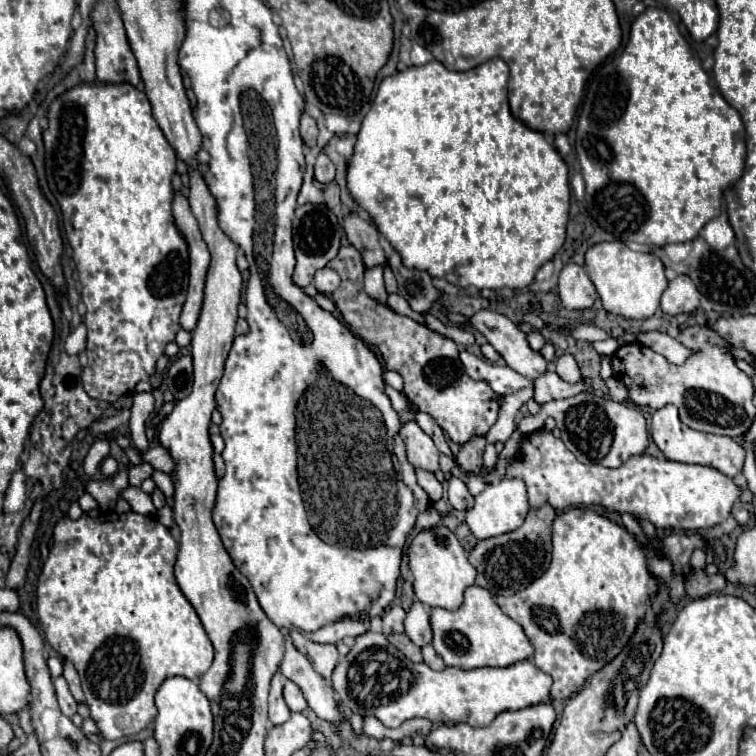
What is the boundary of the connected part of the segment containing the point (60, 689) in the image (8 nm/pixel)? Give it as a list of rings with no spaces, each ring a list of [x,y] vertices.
[[[63,676],[55,678],[55,690],[57,690],[57,700],[59,700],[61,712],[71,718],[77,712],[77,702],[75,702],[73,694],[69,692],[69,686],[67,686],[67,682],[65,682]]]

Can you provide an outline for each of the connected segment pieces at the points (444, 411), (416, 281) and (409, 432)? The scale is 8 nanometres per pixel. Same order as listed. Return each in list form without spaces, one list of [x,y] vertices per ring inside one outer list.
[[[343,246],[339,250],[339,256],[335,260],[331,260],[331,264],[327,264],[331,270],[335,270],[341,276],[341,286],[333,292],[333,302],[339,308],[339,312],[343,314],[345,322],[355,328],[355,332],[367,342],[379,348],[385,366],[389,370],[395,370],[403,376],[405,382],[405,396],[423,412],[429,412],[437,424],[443,428],[443,432],[457,444],[465,444],[475,436],[485,436],[489,432],[489,428],[497,422],[499,418],[499,410],[501,410],[501,396],[497,392],[491,390],[491,386],[485,380],[473,380],[471,376],[467,376],[467,372],[463,372],[463,364],[459,360],[459,352],[457,352],[457,344],[433,330],[429,330],[425,324],[419,324],[407,316],[401,316],[397,312],[393,312],[387,304],[377,302],[375,298],[371,298],[365,288],[363,288],[363,274],[365,274],[365,264],[361,258],[361,252],[355,246]]]
[[[397,252],[389,256],[389,266],[397,278],[401,296],[409,302],[413,310],[425,314],[435,302],[441,300],[443,292],[433,286],[433,278],[425,270],[403,266],[403,260]]]
[[[405,422],[399,434],[407,446],[407,458],[415,468],[425,468],[429,472],[439,470],[439,450],[431,436],[417,426],[417,422]]]

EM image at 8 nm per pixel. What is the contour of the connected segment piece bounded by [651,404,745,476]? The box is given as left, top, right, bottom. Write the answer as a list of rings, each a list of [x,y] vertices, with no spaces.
[[[667,404],[663,408],[659,408],[653,418],[651,418],[651,436],[657,444],[657,448],[663,452],[663,456],[667,460],[673,462],[687,462],[687,464],[703,464],[703,466],[711,466],[717,468],[719,472],[727,474],[727,476],[737,476],[743,468],[743,448],[739,448],[739,444],[729,438],[729,436],[715,436],[715,434],[707,434],[707,432],[699,432],[693,430],[689,426],[685,426],[679,420],[677,408],[673,404]]]

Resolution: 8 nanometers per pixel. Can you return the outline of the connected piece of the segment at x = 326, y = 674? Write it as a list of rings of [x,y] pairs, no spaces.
[[[291,630],[291,638],[293,644],[299,652],[307,650],[307,658],[311,660],[313,668],[321,674],[321,678],[325,682],[331,682],[331,674],[339,662],[339,654],[337,654],[337,646],[335,644],[317,644],[313,640],[307,640],[301,630]]]

